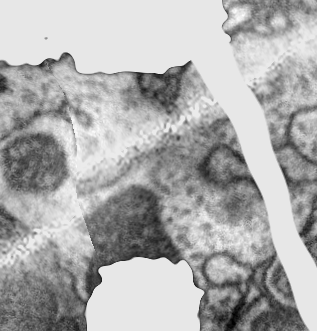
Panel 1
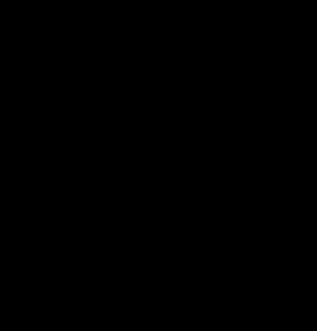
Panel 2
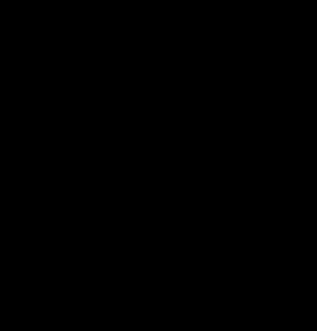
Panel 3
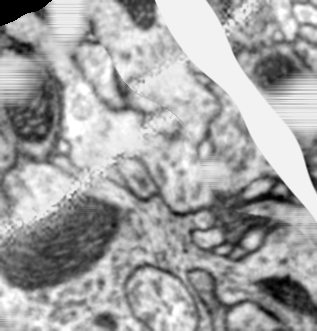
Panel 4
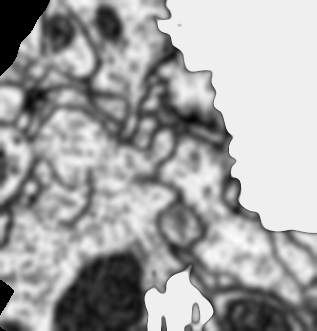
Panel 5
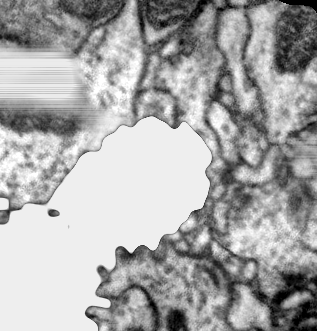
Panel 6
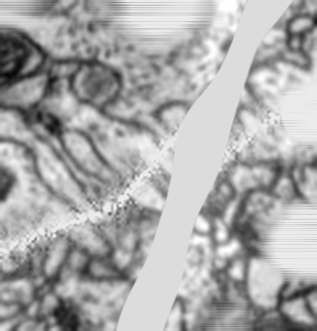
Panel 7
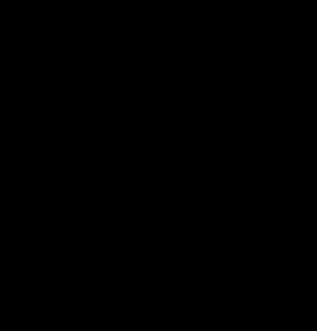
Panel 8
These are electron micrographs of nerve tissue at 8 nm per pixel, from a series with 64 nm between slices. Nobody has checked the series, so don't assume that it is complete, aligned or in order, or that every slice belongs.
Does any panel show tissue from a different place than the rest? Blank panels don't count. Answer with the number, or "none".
none

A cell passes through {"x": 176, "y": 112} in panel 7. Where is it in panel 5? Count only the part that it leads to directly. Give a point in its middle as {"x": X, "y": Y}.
{"x": 238, "y": 242}

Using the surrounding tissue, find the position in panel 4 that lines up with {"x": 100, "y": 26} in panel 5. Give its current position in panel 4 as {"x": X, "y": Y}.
{"x": 289, "y": 304}

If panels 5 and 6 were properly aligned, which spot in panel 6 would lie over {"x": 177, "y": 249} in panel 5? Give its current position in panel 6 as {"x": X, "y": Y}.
{"x": 141, "y": 105}

